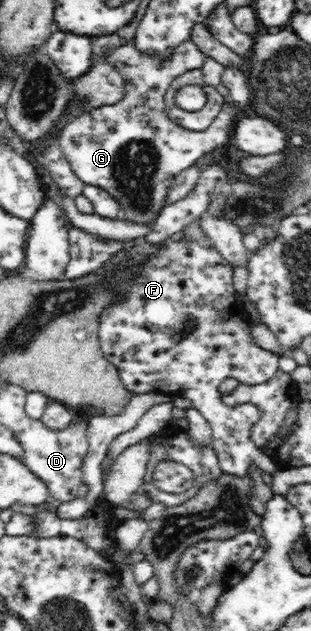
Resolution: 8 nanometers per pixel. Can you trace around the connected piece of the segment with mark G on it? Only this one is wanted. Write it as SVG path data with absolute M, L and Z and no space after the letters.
M193 42L188 45L177 45L169 60L144 56L130 43L114 48L97 59L97 61L106 62L122 76L123 96L113 104L99 106L91 112L72 118L60 130L58 144L65 159L72 166L73 173L85 185L101 187L120 204L122 212L117 215L117 218L127 219L128 223L135 224L153 222L165 207L175 178L181 172L192 168L201 156L230 142L234 125L240 116L238 108L231 101L223 103L217 118L206 131L201 132L193 132L190 129L181 128L178 124L173 124L173 121L169 122L169 117L164 113L164 96L173 79L189 69L199 69L205 57L209 56L199 50L199 47Z

